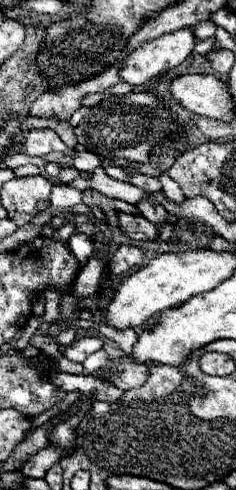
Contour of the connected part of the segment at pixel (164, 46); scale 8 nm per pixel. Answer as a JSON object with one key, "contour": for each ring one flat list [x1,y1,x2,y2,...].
{"contour":[[178,29,146,41,122,61,118,71,120,79,130,85,148,83,150,79,178,67,192,53,194,43,192,29]]}

